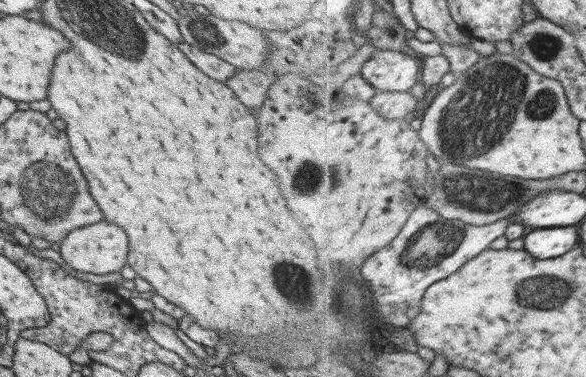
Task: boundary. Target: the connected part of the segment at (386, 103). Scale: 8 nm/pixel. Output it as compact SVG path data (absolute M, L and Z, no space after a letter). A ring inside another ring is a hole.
M377 91L370 99L373 109L380 115L395 116L400 120L404 120L405 114L413 113L419 100L412 93L402 91Z

